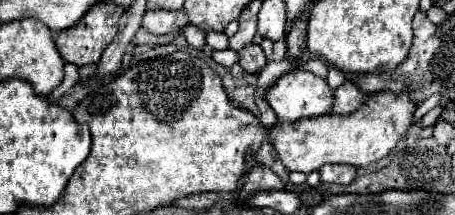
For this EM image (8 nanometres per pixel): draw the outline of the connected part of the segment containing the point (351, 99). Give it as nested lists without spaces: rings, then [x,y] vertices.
[[[351,80],[343,82],[337,90],[335,90],[335,106],[333,112],[335,114],[351,114],[355,110],[361,108],[361,104],[365,104],[367,94],[361,92],[357,88],[357,84],[353,84]]]

